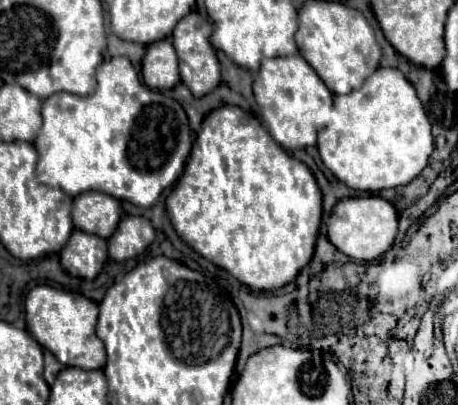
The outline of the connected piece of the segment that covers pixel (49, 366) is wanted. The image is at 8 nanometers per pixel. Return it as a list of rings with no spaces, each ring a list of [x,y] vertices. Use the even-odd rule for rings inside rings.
[[[45,350],[43,354],[45,354],[45,380],[47,380],[47,384],[51,386],[53,380],[55,380],[55,376],[57,376],[57,372],[59,372],[63,366],[61,366],[61,362],[59,362],[49,350]]]

